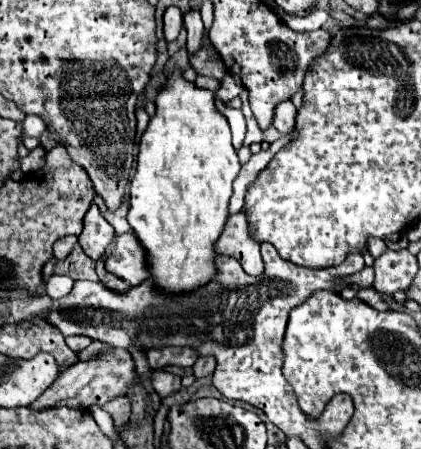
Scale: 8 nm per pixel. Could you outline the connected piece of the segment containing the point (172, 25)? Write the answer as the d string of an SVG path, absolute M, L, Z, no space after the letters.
M169 6L165 16L163 16L163 22L165 22L165 38L167 42L173 42L179 34L179 30L183 28L183 14L177 6Z

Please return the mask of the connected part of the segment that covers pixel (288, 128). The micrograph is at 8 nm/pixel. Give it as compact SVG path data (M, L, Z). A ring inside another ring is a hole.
M285 100L277 106L275 110L275 118L273 118L273 126L281 132L281 134L289 134L293 132L295 128L295 116L297 116L297 110L293 106L291 100Z

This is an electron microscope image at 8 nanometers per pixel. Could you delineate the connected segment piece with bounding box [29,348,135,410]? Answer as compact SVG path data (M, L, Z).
M111 348L111 352L103 352L103 356L95 356L95 360L79 360L71 368L65 368L59 376L59 380L35 400L35 404L29 404L31 410L47 410L55 406L67 406L67 408L89 408L93 404L105 404L113 398L119 398L127 392L129 384L135 380L135 364L127 350L123 348Z

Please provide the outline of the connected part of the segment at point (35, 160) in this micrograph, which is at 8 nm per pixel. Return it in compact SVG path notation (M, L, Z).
M35 148L29 152L27 158L21 158L21 170L23 174L37 172L45 164L45 148Z

